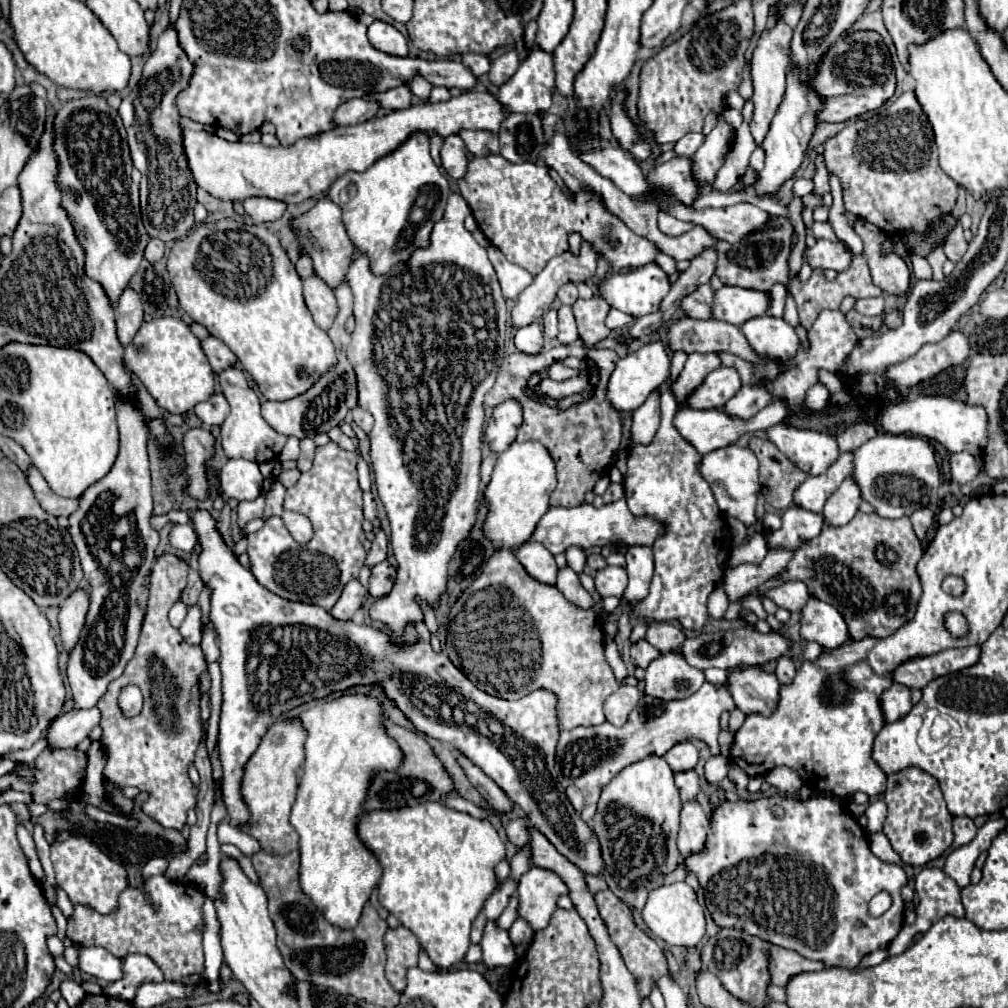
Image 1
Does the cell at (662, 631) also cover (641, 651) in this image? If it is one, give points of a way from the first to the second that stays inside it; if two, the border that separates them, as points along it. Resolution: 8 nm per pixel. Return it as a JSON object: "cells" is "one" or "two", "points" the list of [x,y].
{"cells":"two","points":[[645,638],[652,646],[655,646],[655,649],[658,649],[660,650],[660,652],[663,653]]}

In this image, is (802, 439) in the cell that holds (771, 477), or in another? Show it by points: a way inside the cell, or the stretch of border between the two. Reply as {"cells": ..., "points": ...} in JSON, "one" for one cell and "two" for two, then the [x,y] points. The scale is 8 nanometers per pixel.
{"cells":"two","points":[[764,436],[782,454],[785,454],[786,458],[789,458],[800,470],[806,472],[809,477]]}

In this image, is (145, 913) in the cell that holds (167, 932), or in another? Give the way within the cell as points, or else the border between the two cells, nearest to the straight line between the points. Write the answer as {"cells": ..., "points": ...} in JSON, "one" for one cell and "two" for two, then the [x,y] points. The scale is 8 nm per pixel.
{"cells":"one","points":[[155,922]]}

